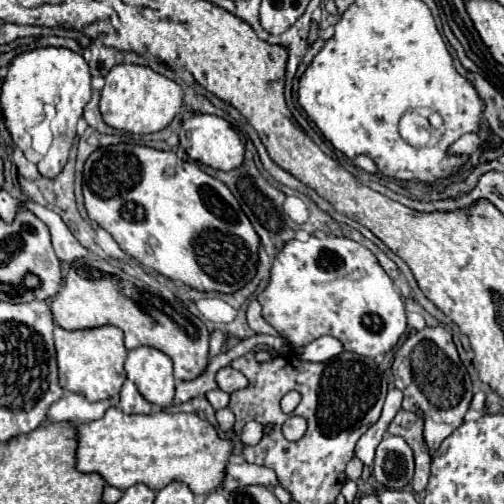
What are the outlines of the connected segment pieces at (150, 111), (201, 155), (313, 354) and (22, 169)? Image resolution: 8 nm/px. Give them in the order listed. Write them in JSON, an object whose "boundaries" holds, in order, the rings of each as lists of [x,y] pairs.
{"boundaries":[[[[116,65],[106,75],[106,85],[100,91],[100,111],[104,121],[120,131],[128,133],[154,133],[170,125],[174,115],[182,107],[182,87],[168,77],[154,73],[150,67],[142,65]]],[[[192,115],[186,119],[178,131],[180,147],[188,153],[190,159],[208,165],[212,169],[230,171],[243,164],[245,145],[238,131],[226,119],[216,115]]],[[[320,337],[320,339],[296,349],[296,355],[300,359],[312,361],[312,363],[328,361],[340,353],[342,353],[342,343],[336,337]]],[[[14,149],[14,155],[12,155],[12,161],[16,163],[18,167],[18,175],[20,177],[26,177],[26,179],[38,179],[40,173],[38,173],[38,167],[34,163],[30,163],[24,153],[20,149]]]]}

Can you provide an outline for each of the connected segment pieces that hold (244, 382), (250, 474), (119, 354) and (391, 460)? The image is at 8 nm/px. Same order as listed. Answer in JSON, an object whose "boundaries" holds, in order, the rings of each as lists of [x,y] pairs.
{"boundaries":[[[[232,367],[220,369],[218,375],[216,375],[216,383],[218,383],[218,387],[220,387],[222,391],[226,391],[226,393],[232,393],[232,391],[238,391],[238,389],[248,387],[248,379],[246,379],[240,371],[236,371],[236,369],[232,369]]],[[[228,463],[226,477],[222,481],[222,487],[228,491],[234,491],[238,487],[246,485],[264,485],[264,487],[276,487],[280,485],[276,479],[276,473],[268,467],[252,465],[252,463]]],[[[104,325],[84,331],[64,331],[62,327],[54,327],[54,341],[62,389],[78,393],[88,401],[102,401],[120,393],[120,387],[126,379],[122,365],[128,349],[124,347],[124,333],[118,327]]],[[[386,435],[376,449],[374,477],[388,489],[404,489],[414,475],[412,449],[402,437]]]]}

